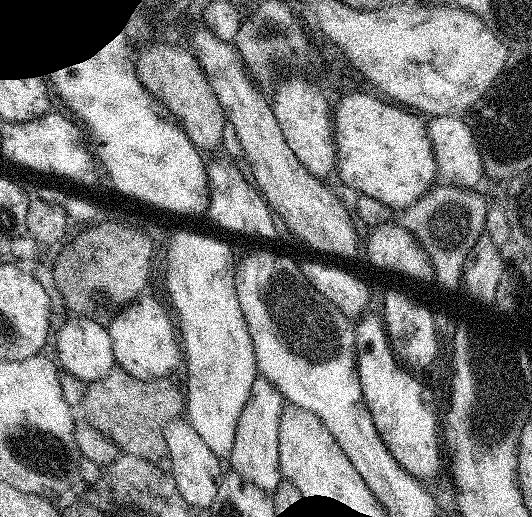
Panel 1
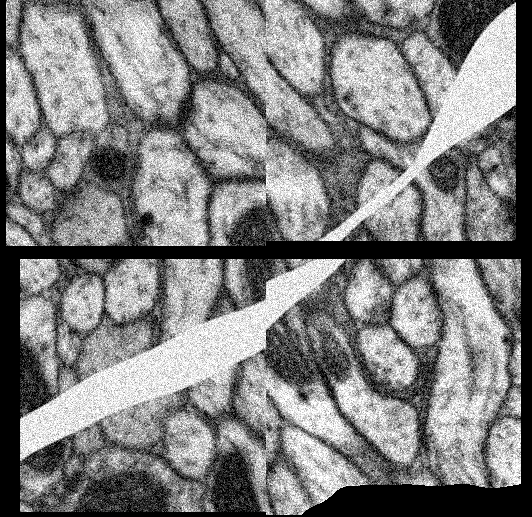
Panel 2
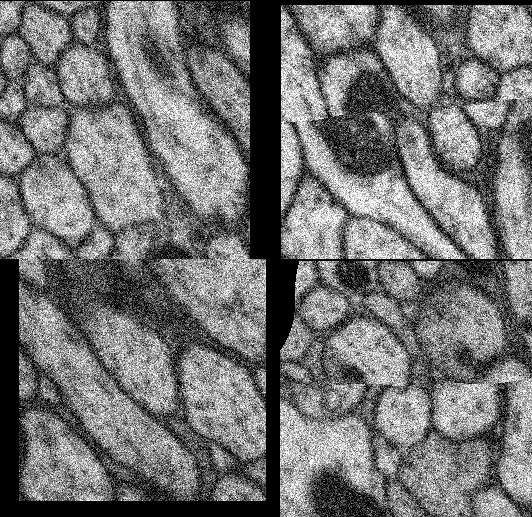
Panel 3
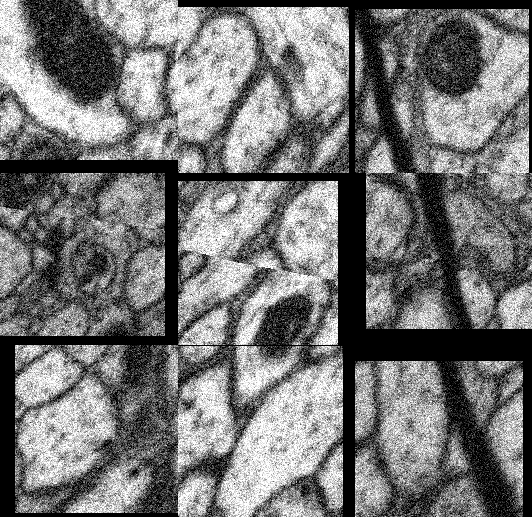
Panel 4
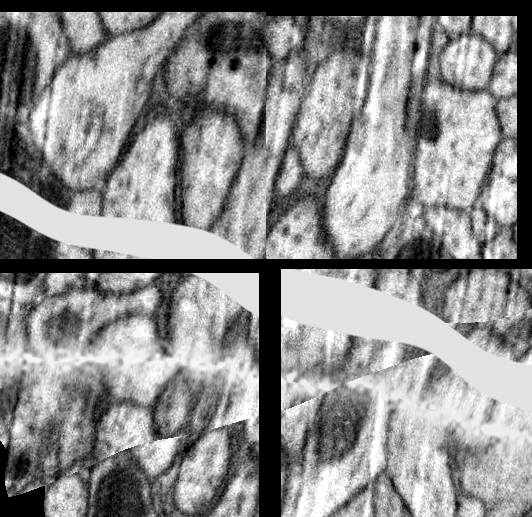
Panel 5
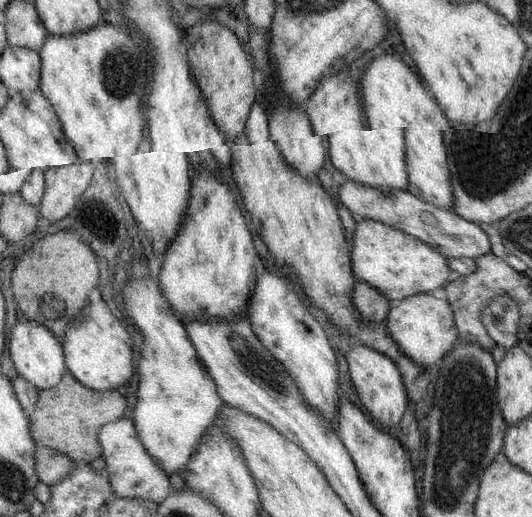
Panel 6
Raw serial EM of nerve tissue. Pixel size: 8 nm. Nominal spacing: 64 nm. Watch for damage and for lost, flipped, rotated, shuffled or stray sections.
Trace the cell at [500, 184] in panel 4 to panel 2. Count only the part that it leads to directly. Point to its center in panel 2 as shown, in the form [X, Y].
[38, 196]

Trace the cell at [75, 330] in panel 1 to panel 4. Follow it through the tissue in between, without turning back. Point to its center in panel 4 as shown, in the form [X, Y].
[522, 310]

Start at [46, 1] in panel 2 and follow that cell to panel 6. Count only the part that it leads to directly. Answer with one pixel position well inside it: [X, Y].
[65, 7]

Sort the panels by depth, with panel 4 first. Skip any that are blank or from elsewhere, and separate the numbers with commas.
4, 6, 5, 1, 3, 2

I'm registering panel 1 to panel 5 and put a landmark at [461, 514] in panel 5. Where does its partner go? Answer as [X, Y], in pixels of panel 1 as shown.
[188, 431]

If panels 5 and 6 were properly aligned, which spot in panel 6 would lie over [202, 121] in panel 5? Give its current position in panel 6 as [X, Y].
[344, 68]

